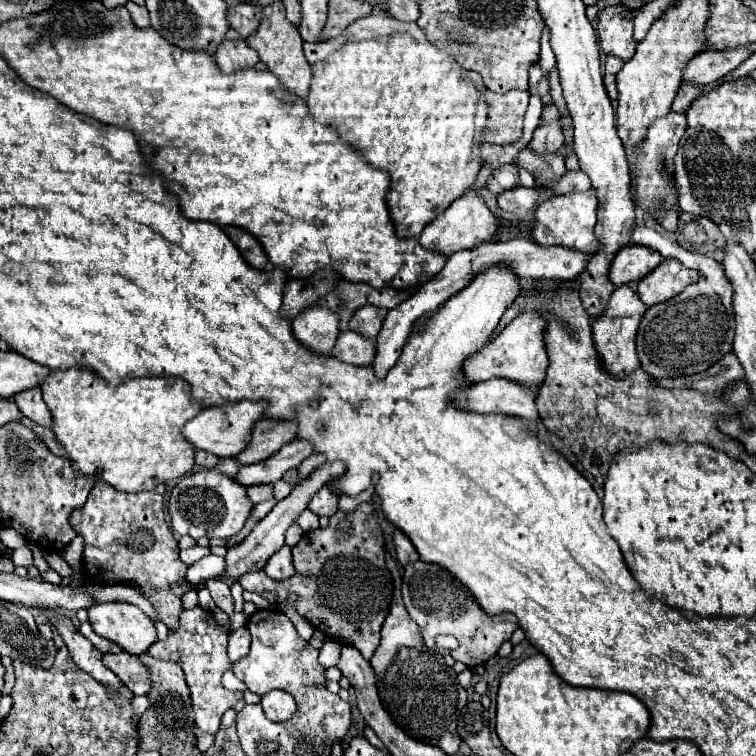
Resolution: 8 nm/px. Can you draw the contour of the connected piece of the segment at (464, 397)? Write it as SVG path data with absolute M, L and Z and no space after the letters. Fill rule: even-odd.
M492 378L456 394L456 406L464 410L482 414L508 414L526 420L538 420L534 400L536 392L504 378Z

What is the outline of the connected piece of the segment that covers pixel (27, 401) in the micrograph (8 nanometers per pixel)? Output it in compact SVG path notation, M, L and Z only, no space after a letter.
M32 388L32 390L24 390L24 392L16 394L14 402L18 404L20 412L26 418L30 418L32 422L36 422L44 428L52 428L52 414L50 414L46 402L42 400L40 388Z

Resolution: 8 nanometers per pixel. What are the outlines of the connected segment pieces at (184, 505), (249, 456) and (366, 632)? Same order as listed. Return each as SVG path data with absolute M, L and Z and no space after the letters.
M200 470L196 474L184 476L172 488L168 508L170 508L170 518L172 518L172 530L178 536L192 534L192 528L196 526L196 528L202 528L202 532L198 530L198 536L232 538L242 530L254 506L252 502L248 502L246 488L240 486L234 478L218 470Z
M262 418L252 430L250 444L236 458L240 464L256 464L270 458L284 444L296 438L296 422L272 422L272 418Z
M364 502L352 514L348 514L348 520L352 522L352 534L346 538L338 530L338 522L344 516L346 514L338 510L330 516L328 528L310 530L300 538L300 542L292 548L294 568L298 572L296 576L272 580L260 570L244 574L244 578L238 582L250 592L262 594L268 590L276 594L278 602L284 602L292 592L298 594L300 600L296 600L294 606L300 616L304 616L314 628L322 630L328 640L356 646L360 654L370 660L380 644L380 628L392 602L392 576L384 564L384 538L374 506Z

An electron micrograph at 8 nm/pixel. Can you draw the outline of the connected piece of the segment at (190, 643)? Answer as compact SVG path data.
M196 606L196 608L184 610L180 614L178 630L170 630L166 640L158 640L148 648L150 656L160 658L160 660L172 660L172 662L180 664L180 668L186 674L188 688L190 688L192 708L196 714L196 726L202 732L210 732L210 734L218 732L222 714L228 708L232 708L238 700L242 700L242 696L244 696L244 692L226 690L220 682L222 674L226 670L230 670L230 666L232 666L232 662L228 660L228 654L226 654L226 642L228 642L228 632L224 632L216 624L212 612Z

